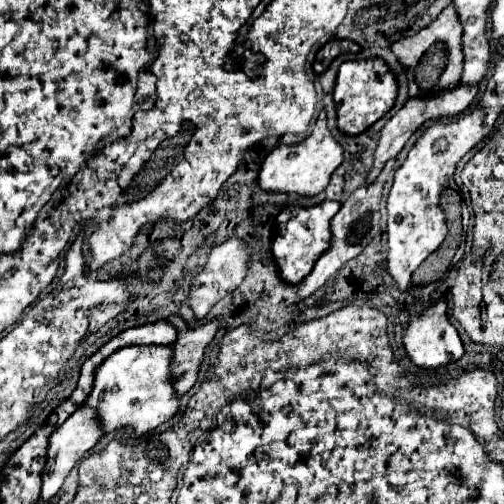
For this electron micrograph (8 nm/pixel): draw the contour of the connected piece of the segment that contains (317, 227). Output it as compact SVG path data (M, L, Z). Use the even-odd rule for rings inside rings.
M321 202L311 208L287 208L275 218L271 252L277 258L277 272L283 282L291 286L299 284L311 272L315 260L329 248L329 220L337 214L339 208L339 202Z

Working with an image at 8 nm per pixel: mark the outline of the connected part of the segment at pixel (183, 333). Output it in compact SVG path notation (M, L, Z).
M169 316L167 322L177 330L177 340L171 344L171 380L175 386L175 394L183 396L195 384L203 360L203 350L213 340L219 324L213 320L191 330L179 316Z

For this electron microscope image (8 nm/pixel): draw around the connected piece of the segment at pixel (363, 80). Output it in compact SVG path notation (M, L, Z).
M375 58L375 60L365 60L365 62L341 64L337 80L335 80L335 88L333 88L333 102L337 108L339 132L349 134L349 136L357 136L365 132L393 106L395 96L397 96L397 82L383 60Z

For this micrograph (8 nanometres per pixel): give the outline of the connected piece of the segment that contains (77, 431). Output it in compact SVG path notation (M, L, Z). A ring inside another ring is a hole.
M77 408L57 430L53 430L53 434L49 436L47 462L43 468L43 488L41 488L41 500L43 502L49 502L59 492L65 478L73 470L73 466L97 444L99 438L101 438L101 430L97 426L97 418L95 418L91 408L83 408L83 410Z

